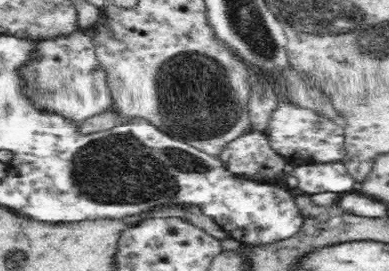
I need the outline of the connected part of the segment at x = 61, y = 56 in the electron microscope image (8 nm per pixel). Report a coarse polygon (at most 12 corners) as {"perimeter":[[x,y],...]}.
{"perimeter":[[88,31],[37,41],[21,67],[39,112],[113,110]]}

